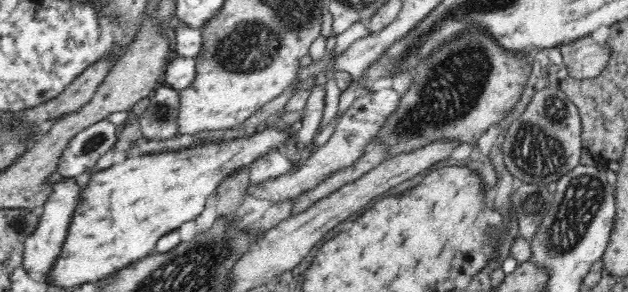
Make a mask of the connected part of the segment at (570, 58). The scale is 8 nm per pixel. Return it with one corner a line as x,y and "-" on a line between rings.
590,35
566,42
559,48
569,76
580,80
598,76
607,67
611,55
607,42
599,44

